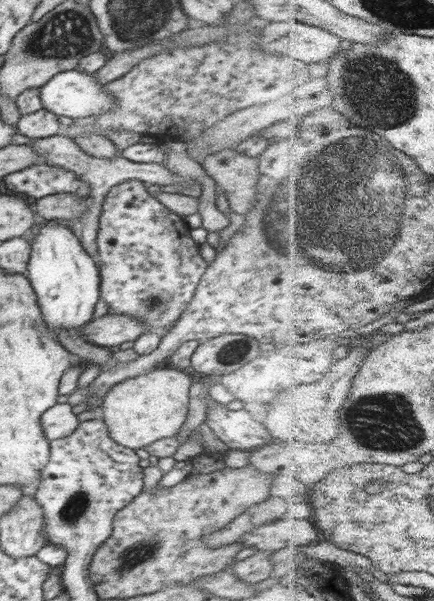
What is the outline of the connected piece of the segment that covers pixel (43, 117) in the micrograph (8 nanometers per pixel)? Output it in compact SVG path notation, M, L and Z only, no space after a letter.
M42 108L32 114L21 115L17 122L19 134L28 138L43 139L60 134L62 124L53 112Z

